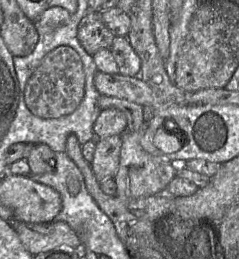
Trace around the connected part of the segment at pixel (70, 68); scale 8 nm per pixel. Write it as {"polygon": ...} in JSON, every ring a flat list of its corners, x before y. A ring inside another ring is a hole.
{"polygon":[[61,45,48,52,34,68,24,88,24,100,29,110,44,119,56,119,71,114,84,95,84,72,78,53]]}

